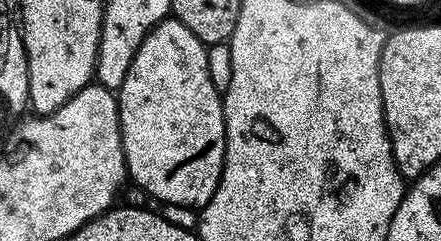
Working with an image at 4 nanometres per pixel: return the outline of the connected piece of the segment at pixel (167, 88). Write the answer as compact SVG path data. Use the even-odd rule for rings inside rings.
M166 18L150 30L139 46L131 70L127 70L127 78L123 78L123 86L116 93L128 179L165 204L194 210L204 208L215 194L225 165L225 105L222 93L213 85L209 52L183 22Z

